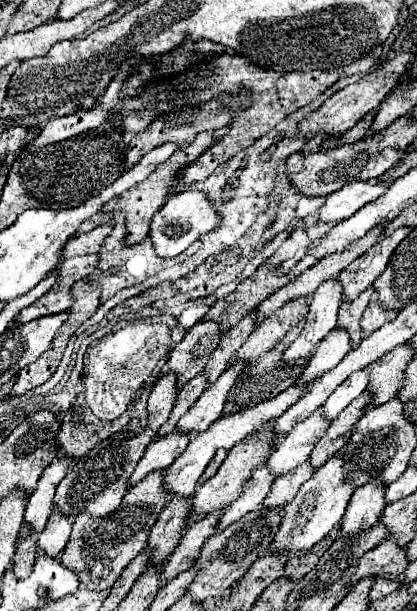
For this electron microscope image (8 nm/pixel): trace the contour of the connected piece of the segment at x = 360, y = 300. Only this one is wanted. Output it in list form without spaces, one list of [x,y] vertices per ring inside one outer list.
[[[367,288],[365,292],[361,292],[353,302],[345,302],[339,306],[339,322],[337,328],[347,330],[351,336],[351,346],[355,348],[361,342],[361,328],[359,328],[359,320],[363,310],[367,308],[369,300],[371,300],[373,288]]]

